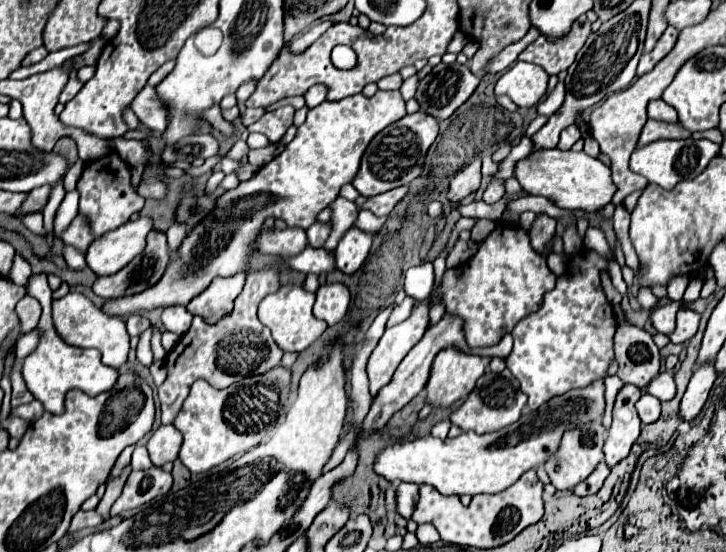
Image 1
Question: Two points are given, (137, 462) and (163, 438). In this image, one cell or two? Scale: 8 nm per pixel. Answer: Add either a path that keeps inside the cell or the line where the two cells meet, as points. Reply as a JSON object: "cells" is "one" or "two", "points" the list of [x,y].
{"cells":"two","points":[[146,446],[148,448],[148,453],[150,454],[150,459],[152,460],[152,463],[154,463],[155,466]]}

